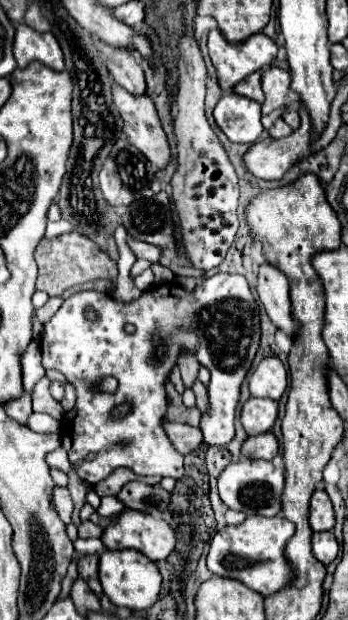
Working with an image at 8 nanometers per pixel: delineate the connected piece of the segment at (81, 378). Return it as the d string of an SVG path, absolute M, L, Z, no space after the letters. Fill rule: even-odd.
M216 273L212 277L202 279L194 291L184 291L176 283L158 285L148 291L142 291L142 295L130 303L122 303L110 297L108 293L98 293L98 291L78 291L72 297L68 297L58 309L58 313L44 325L40 345L42 345L44 369L60 371L76 387L78 399L76 407L72 409L72 419L66 423L66 427L70 437L68 457L78 477L88 481L90 485L96 485L104 481L118 467L128 467L138 475L160 475L174 479L184 477L184 457L174 449L162 427L168 409L166 383L170 371L174 369L180 357L180 351L194 353L200 365L210 369L212 411L208 413L208 417L212 419L212 445L218 447L228 445L234 439L234 419L236 419L236 405L240 401L240 385L254 361L258 343L260 343L260 309L250 293L244 275ZM88 305L98 313L96 321L88 321L84 317L84 309ZM126 323L132 323L136 327L134 335L124 333ZM106 377L118 379L118 389L114 393L102 393L96 389L96 385ZM120 403L130 403L132 413L128 413L120 421L110 421L110 409L114 409ZM120 441L128 443L130 447L114 447ZM88 453L96 453L98 455L96 461L86 461Z

